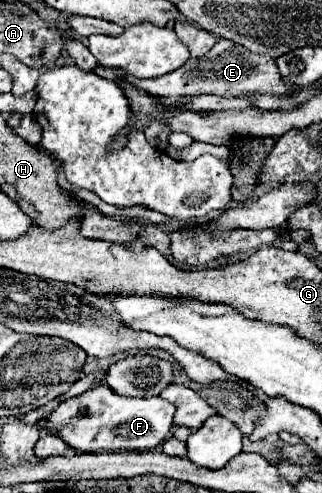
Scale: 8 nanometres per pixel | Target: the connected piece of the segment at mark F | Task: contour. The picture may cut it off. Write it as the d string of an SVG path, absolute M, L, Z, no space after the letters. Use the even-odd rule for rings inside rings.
M99 384L93 390L87 390L85 394L71 398L63 404L59 404L53 412L51 412L51 428L57 436L61 436L69 446L73 448L81 448L83 452L121 452L121 450L153 450L157 444L161 444L161 440L167 438L167 434L173 428L173 416L175 416L175 408L171 402L163 400L161 396L157 398L125 398L115 394L109 386ZM79 408L87 408L87 416L77 416Z

